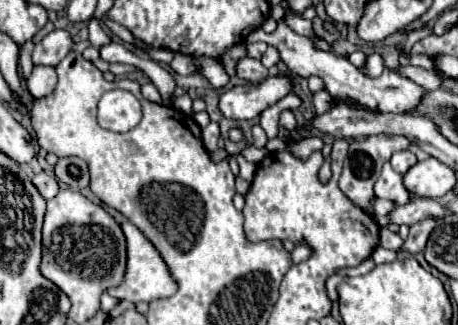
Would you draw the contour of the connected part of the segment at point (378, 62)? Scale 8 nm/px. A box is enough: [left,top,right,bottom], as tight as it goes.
[361,53,385,77]

